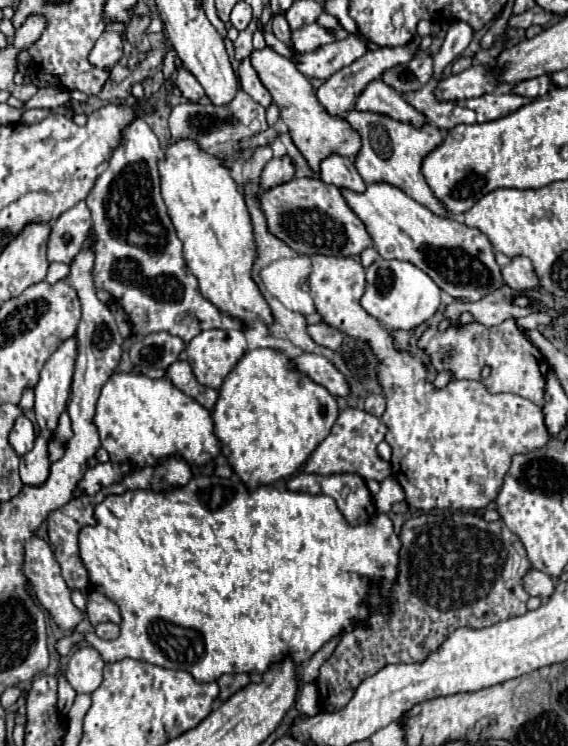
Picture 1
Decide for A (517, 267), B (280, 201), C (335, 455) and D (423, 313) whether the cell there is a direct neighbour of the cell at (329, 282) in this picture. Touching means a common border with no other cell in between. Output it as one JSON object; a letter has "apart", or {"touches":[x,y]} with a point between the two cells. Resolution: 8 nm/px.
{"A":"apart","B":{"touches":[334,255]},"C":{"touches":[385,425]},"D":{"touches":[366,310]}}

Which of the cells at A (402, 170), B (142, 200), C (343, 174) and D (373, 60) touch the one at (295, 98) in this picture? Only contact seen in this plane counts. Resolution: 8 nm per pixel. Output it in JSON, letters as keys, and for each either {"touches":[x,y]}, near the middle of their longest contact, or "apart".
{"A":{"touches":[357,133]},"B":"apart","C":{"touches":[333,154]},"D":{"touches":[325,108]}}

